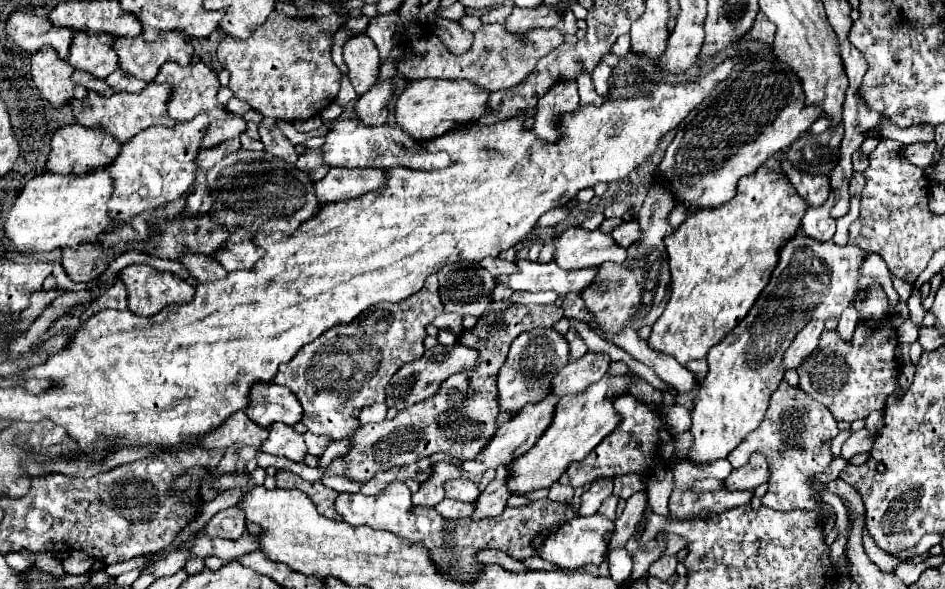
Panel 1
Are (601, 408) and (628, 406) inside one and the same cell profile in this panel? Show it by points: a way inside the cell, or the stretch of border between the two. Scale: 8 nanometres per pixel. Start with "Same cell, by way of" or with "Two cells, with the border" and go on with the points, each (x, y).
Two cells, with the border (582, 459), (587, 458), (619, 426), (621, 417), (619, 412), (615, 410), (615, 400), (622, 398), (624, 395), (632, 394)

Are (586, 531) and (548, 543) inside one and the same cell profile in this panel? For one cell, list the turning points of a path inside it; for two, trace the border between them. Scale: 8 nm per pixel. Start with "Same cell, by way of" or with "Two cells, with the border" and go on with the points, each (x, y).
Same cell, by way of (571, 545)

